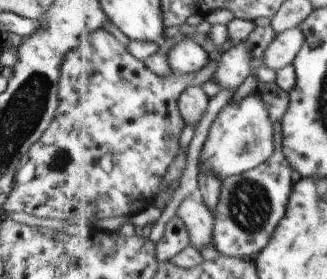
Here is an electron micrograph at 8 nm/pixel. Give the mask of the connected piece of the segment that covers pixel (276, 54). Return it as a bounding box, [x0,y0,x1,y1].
[263,27,307,71]

